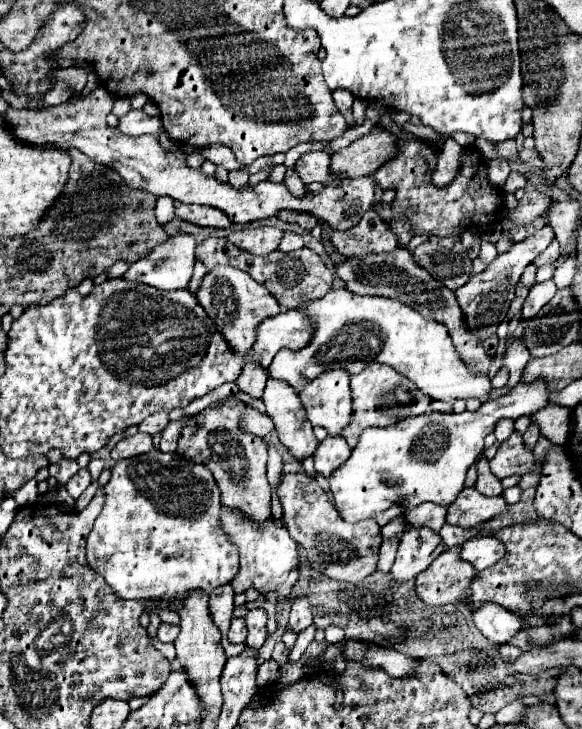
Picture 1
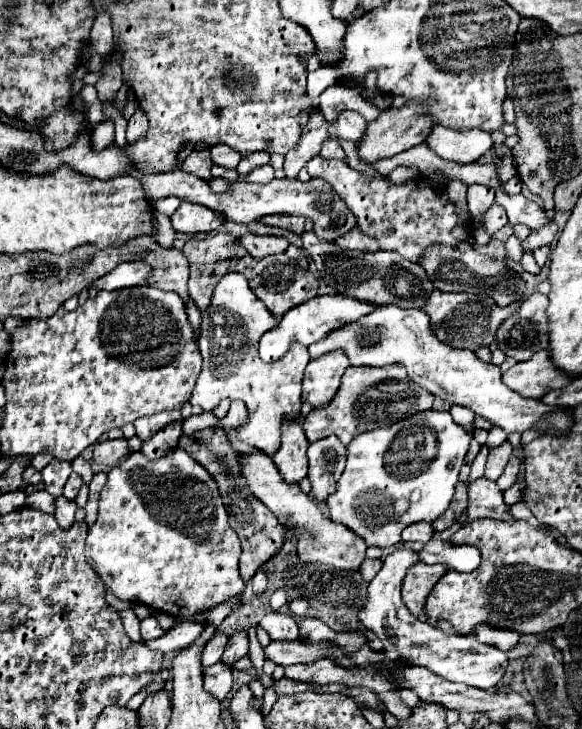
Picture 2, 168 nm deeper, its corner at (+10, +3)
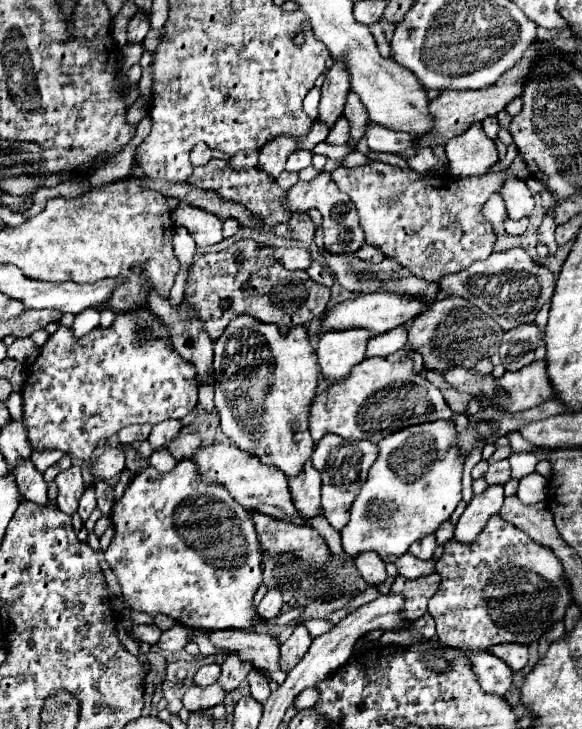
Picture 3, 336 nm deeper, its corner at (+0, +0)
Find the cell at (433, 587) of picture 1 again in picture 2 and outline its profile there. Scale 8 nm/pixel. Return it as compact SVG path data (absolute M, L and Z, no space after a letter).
M416 563L406 571L406 577L402 581L402 599L414 617L418 617L424 611L424 603L430 589L438 583L438 579L444 573L446 573L444 565L422 563Z

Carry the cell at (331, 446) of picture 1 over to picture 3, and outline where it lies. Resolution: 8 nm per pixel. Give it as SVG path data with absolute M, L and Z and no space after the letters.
M326 434L314 448L312 464L322 474L322 514L328 518L328 522L340 530L350 516L350 504L354 502L356 494L362 488L362 482L366 480L368 468L378 456L378 446L366 440L344 440L336 434Z

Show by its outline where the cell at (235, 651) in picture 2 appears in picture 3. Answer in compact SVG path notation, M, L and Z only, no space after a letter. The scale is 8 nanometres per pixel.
M230 654L222 664L222 674L220 674L218 682L224 686L226 692L230 692L230 690L238 688L240 682L244 682L250 672L252 672L250 664L244 664L244 660L238 660L238 656Z

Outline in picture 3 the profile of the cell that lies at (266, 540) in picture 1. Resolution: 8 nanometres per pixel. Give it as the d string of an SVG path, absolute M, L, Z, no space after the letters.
M270 588L268 594L262 598L260 606L258 606L258 614L266 620L274 620L280 614L284 600L282 600L282 592L278 588Z

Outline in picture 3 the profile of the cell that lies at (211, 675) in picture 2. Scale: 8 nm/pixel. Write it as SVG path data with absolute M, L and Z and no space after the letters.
M220 682L216 684L210 684L208 688L200 688L198 684L192 684L188 688L188 692L184 694L184 708L194 712L196 706L200 708L210 708L210 706L216 706L220 702L224 702L226 698L226 690L220 686Z

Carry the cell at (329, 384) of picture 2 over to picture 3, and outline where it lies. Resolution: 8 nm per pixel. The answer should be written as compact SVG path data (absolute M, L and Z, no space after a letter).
M346 330L326 332L318 344L318 362L326 380L332 384L342 382L350 376L352 368L364 360L366 344L370 340L368 330Z

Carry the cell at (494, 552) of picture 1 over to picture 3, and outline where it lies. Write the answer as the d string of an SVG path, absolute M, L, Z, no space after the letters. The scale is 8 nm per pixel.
M404 554L396 560L396 566L398 566L398 574L406 576L406 578L422 578L422 576L428 576L434 566L436 566L436 560L416 560L416 556L410 556L410 554Z

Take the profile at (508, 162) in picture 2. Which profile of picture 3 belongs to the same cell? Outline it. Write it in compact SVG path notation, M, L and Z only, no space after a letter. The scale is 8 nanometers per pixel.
M516 154L514 162L500 172L492 172L486 176L474 176L474 178L464 178L456 180L450 174L418 174L414 170L402 170L392 164L384 162L372 162L364 168L336 168L332 170L332 180L340 188L340 192L348 194L350 200L356 204L358 216L360 216L360 226L366 234L366 242L378 246L384 256L398 260L402 266L406 266L412 274L428 280L428 282L438 282L446 274L460 272L468 268L474 260L488 258L492 254L494 246L494 232L490 224L482 216L482 204L490 198L490 194L500 192L504 186L504 180L508 174L522 178L526 174L526 164L520 154Z

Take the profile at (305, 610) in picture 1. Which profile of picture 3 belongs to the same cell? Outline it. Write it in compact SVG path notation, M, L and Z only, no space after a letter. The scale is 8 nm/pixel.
M298 624L294 634L280 646L280 650L282 650L282 656L280 656L282 670L290 672L298 664L298 660L304 656L304 652L308 650L310 644L312 644L310 632L302 624Z

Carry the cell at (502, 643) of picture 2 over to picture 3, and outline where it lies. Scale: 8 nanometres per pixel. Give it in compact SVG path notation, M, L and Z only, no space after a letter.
M496 644L490 648L492 654L502 658L512 670L520 670L528 664L528 646L520 644Z

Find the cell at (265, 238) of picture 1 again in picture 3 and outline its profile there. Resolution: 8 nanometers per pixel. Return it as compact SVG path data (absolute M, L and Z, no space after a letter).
M274 248L274 258L288 270L306 270L312 260L306 248Z

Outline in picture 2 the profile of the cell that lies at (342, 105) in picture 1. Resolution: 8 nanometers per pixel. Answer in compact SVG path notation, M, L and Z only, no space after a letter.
M344 111L336 119L336 123L330 125L330 137L340 137L340 139L350 139L350 141L360 141L366 133L366 119L360 113L354 111Z

